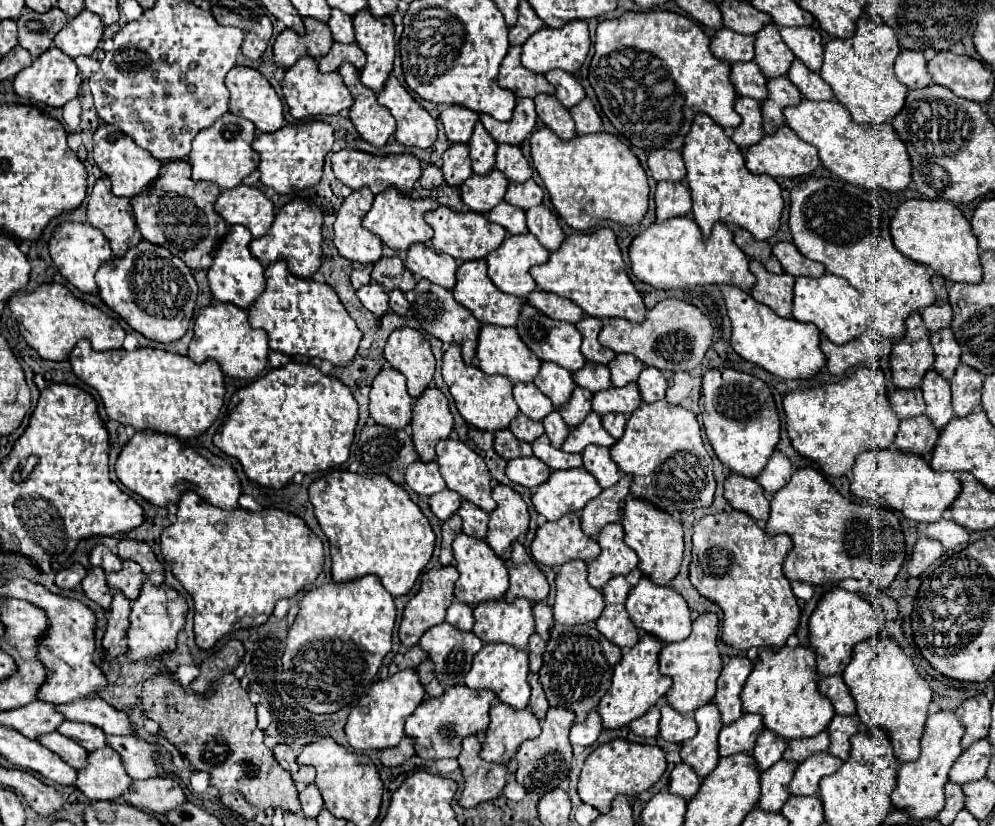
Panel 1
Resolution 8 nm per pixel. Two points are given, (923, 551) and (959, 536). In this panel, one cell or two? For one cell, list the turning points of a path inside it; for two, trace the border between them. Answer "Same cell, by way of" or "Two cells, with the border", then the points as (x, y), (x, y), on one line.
Two cells, with the border (919, 535), (929, 537), (929, 539), (938, 541), (944, 547), (945, 551)

